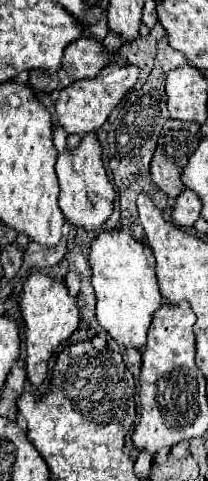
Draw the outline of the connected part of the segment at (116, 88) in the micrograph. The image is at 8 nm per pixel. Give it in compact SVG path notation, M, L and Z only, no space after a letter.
M111 62L107 64L93 80L77 80L71 86L63 88L59 92L59 98L55 102L57 110L57 122L65 128L67 134L89 134L95 132L97 128L103 126L103 122L109 118L111 110L117 108L117 104L123 100L129 88L137 82L137 72L139 68L133 64L117 64Z

